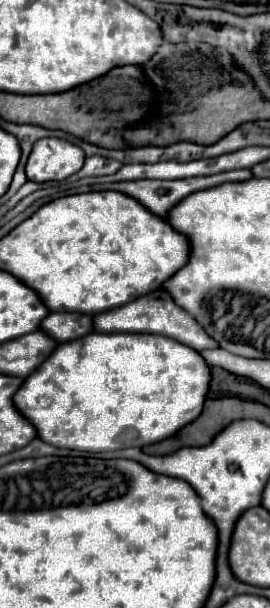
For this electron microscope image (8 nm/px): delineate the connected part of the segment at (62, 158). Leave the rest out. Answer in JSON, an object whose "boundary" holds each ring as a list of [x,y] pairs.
{"boundary":[[[46,137],[34,145],[26,163],[26,175],[38,183],[62,181],[80,171],[84,159],[84,151],[76,143],[58,137]]]}

